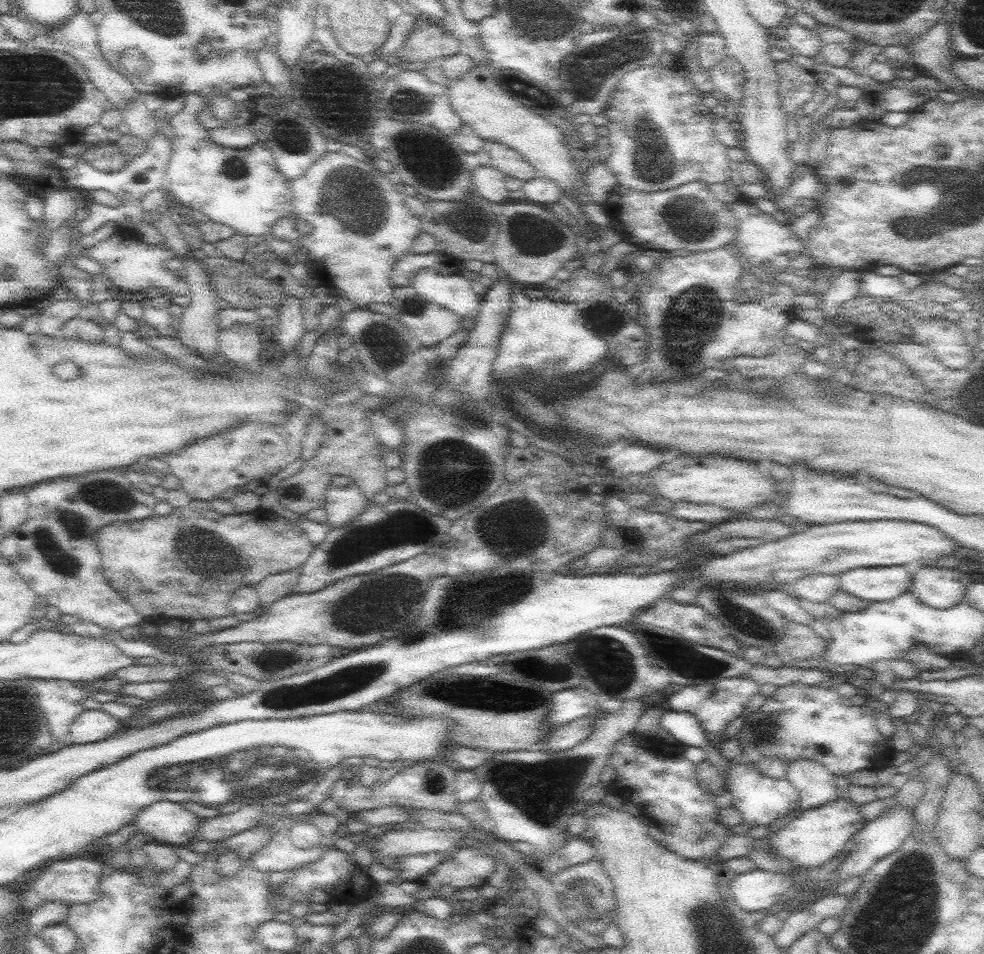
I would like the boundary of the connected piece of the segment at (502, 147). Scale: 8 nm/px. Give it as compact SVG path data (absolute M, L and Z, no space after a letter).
M491 141L489 153L492 166L501 170L505 175L521 181L528 181L537 177L537 172L529 160L526 160L524 155L511 146L500 141Z

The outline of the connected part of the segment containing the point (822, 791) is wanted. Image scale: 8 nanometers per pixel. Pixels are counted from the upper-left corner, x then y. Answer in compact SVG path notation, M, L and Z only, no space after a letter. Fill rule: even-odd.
M796 759L787 766L787 777L800 793L799 812L828 804L838 798L835 774L817 760Z

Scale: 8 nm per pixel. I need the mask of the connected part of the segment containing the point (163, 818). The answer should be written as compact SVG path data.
M160 801L141 810L137 816L133 818L133 822L130 825L134 824L137 829L139 829L139 832L151 834L154 840L160 843L189 848L191 843L195 840L200 840L200 838L197 838L197 832L203 820L205 820L205 818L188 810L182 803Z

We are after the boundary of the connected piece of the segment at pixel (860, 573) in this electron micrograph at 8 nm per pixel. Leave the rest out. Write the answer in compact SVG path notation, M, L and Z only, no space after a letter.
M894 565L849 570L839 574L839 577L842 590L848 592L848 594L864 598L864 600L870 600L870 602L884 602L884 600L892 600L909 592L913 574L906 571L906 565Z

